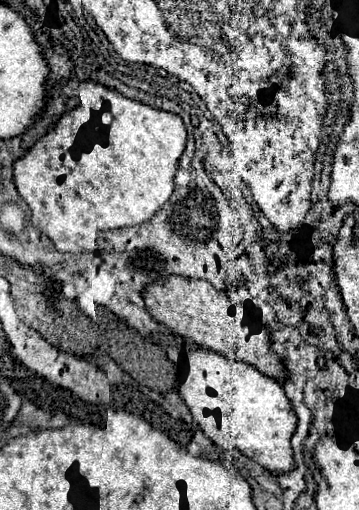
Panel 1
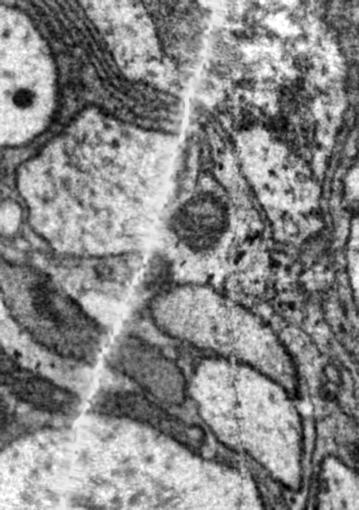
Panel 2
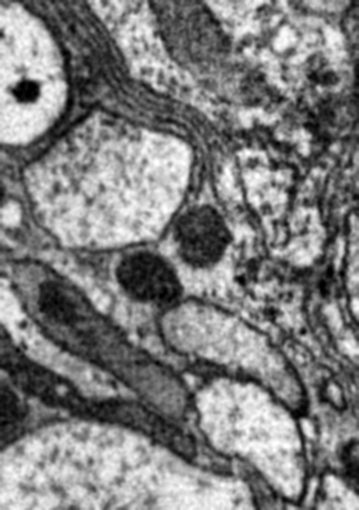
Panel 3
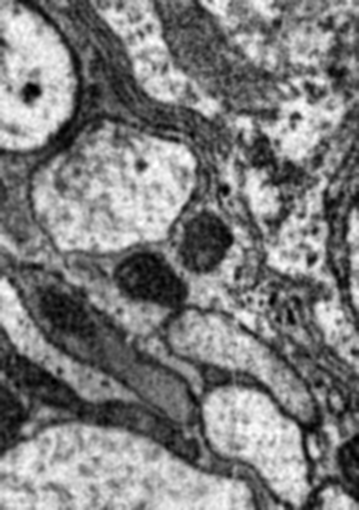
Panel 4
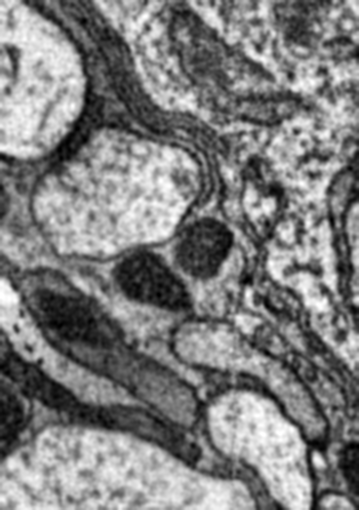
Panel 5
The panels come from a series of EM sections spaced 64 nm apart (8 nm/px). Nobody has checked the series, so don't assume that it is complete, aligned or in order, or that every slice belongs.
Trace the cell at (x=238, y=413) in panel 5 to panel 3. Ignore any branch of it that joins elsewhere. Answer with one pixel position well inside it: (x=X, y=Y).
(x=240, y=419)

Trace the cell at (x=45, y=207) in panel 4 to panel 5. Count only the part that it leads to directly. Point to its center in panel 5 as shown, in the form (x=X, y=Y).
(x=120, y=191)

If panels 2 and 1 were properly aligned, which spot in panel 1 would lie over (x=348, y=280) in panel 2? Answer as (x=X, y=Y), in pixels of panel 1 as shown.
(x=338, y=277)

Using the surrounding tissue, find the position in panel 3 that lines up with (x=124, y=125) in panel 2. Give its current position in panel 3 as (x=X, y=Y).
(x=127, y=116)

